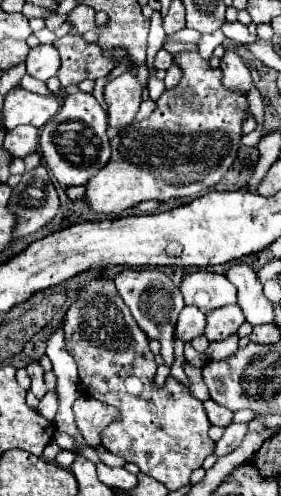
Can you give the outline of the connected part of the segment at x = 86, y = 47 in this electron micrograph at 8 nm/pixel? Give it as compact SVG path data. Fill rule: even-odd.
M64 35L54 41L54 47L58 49L62 59L58 79L64 89L70 85L78 85L84 79L106 77L112 67L124 57L122 51L104 57L96 43L86 43L80 35Z

